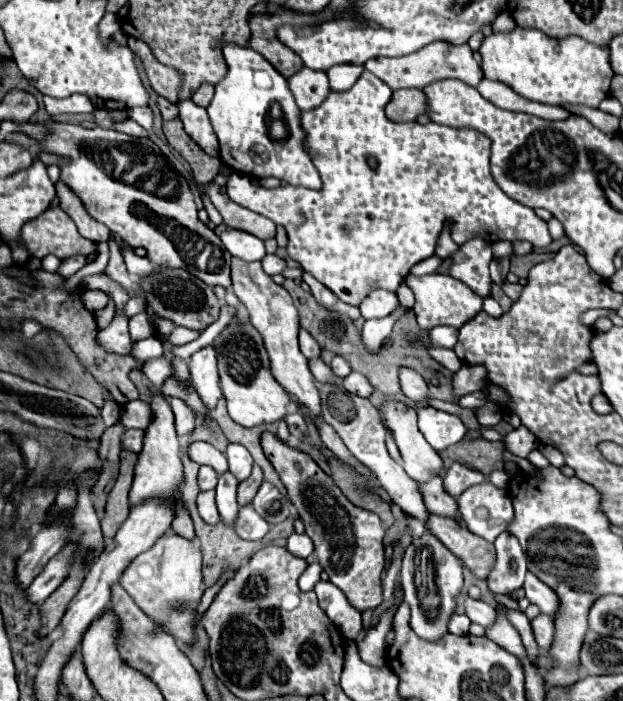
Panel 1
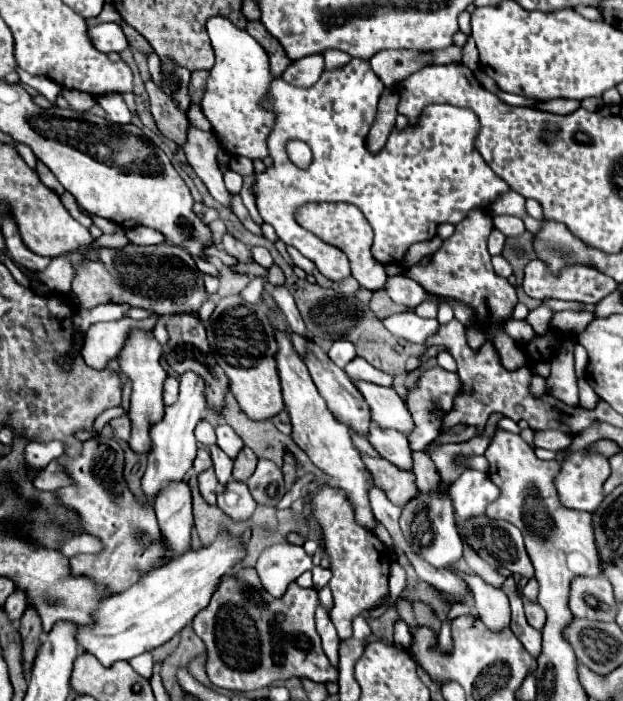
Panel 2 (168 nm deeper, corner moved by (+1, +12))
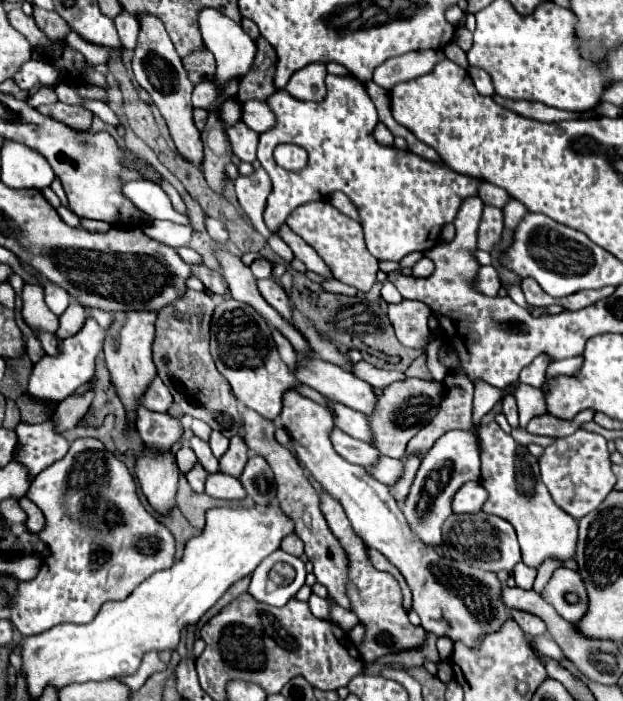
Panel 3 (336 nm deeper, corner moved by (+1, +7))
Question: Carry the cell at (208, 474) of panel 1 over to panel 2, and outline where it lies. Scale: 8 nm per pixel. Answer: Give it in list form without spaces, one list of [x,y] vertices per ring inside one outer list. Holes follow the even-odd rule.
[[[199,448],[199,450],[197,450],[197,458],[195,458],[195,462],[193,462],[193,472],[195,472],[195,474],[201,474],[201,472],[205,472],[205,470],[209,470],[209,468],[213,468],[211,456],[209,456],[209,452],[207,452],[205,448]]]

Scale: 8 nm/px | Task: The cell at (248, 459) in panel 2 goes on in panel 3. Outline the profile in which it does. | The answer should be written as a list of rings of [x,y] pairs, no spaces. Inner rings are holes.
[[[235,435],[229,441],[227,453],[219,459],[219,469],[223,473],[239,477],[239,473],[243,471],[243,465],[247,463],[247,457],[249,457],[249,447],[245,445],[245,441],[239,435]]]

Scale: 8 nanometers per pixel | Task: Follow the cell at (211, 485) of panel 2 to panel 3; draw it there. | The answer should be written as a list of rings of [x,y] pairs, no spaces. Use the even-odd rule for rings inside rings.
[[[195,463],[193,465],[193,469],[185,475],[187,477],[187,481],[189,481],[189,485],[197,491],[197,493],[203,493],[205,489],[203,489],[203,485],[205,485],[205,479],[207,479],[207,471],[203,469],[203,465],[199,465],[199,463]]]

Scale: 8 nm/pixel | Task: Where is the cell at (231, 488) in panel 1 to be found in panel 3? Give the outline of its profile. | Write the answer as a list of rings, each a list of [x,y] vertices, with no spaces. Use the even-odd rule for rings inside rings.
[[[191,437],[191,449],[195,451],[199,463],[207,469],[207,473],[219,471],[219,463],[217,463],[217,459],[213,457],[213,453],[211,453],[211,449],[209,449],[209,445],[207,445],[205,441],[201,441],[199,437]]]

